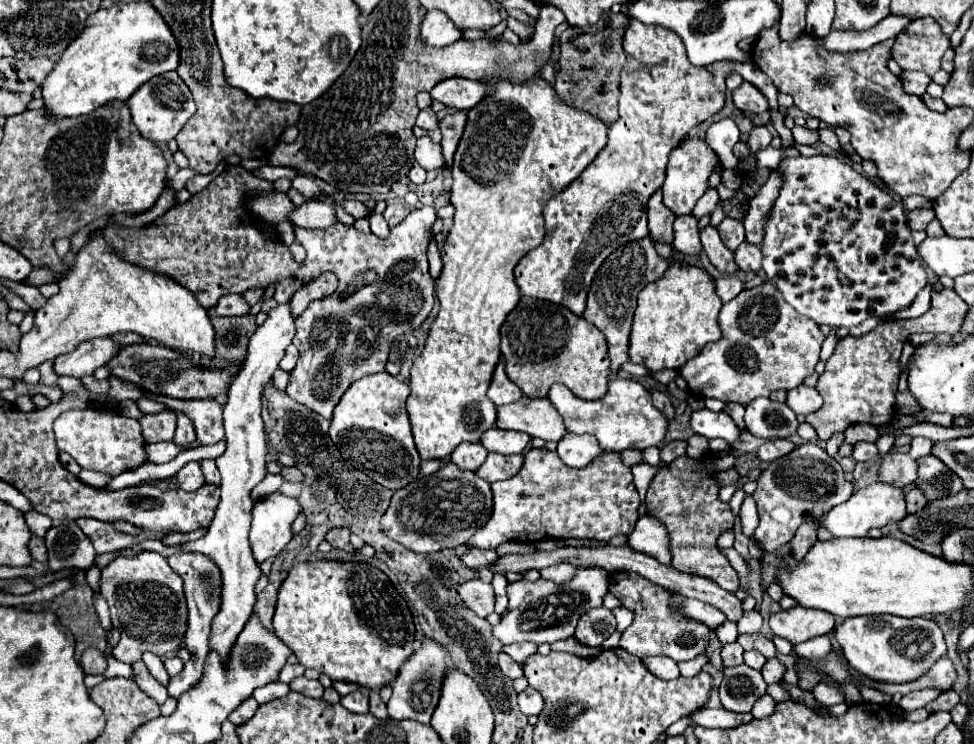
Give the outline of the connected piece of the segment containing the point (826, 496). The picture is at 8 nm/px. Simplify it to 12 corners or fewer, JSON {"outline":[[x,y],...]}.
{"outline":[[812,442],[770,462],[754,540],[778,552],[854,486]]}

